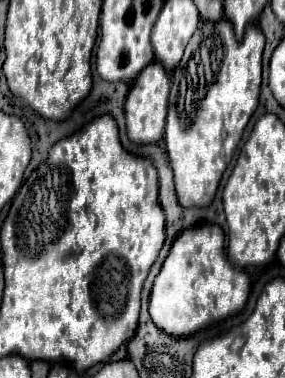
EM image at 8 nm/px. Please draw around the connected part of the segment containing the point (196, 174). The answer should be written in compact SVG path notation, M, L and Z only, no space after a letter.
M222 17L222 21L202 21L190 39L182 61L172 71L172 91L166 119L166 153L170 165L174 169L174 185L178 193L178 201L186 207L204 207L212 201L220 177L230 163L238 141L242 139L244 127L248 125L254 109L258 107L260 83L262 83L262 51L264 51L264 33L258 25L250 25L246 29L242 41L234 37L234 29L230 29L230 21Z

